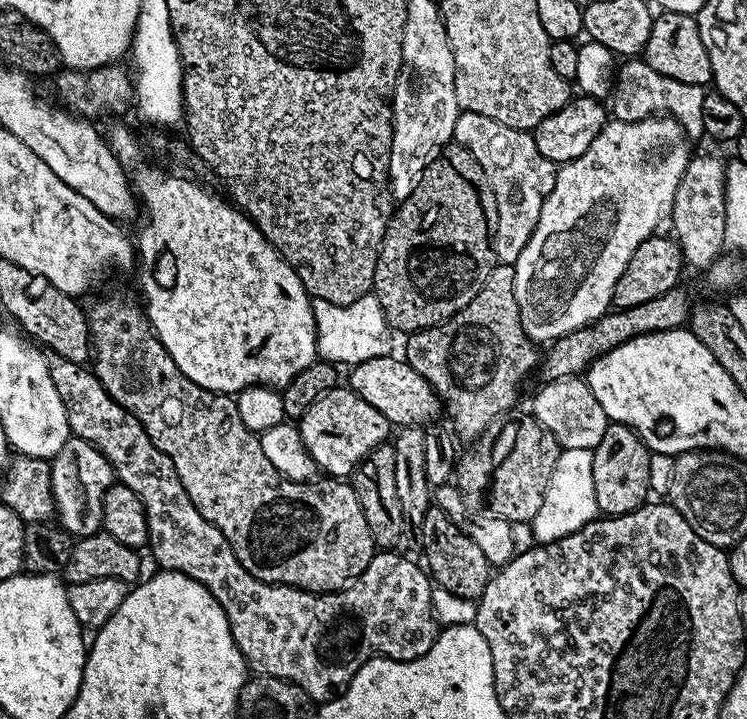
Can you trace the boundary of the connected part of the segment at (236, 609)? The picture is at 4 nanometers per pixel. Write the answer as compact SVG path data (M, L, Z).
M63 358L53 359L48 364L48 368L49 374L53 378L54 386L57 387L58 395L62 398L62 403L66 410L66 418L69 420L71 435L93 444L110 462L115 479L119 483L130 486L130 490L134 490L134 494L138 494L138 498L142 500L142 506L146 510L146 518L148 519L147 547L149 549L152 548L152 556L160 563L159 567L170 572L186 574L190 578L197 580L202 586L206 586L206 590L210 590L210 594L214 594L218 606L222 606L222 610L226 614L226 622L230 626L230 634L234 638L238 650L244 655L245 665L255 675L273 676L274 678L289 680L291 684L297 684L313 702L323 702L331 700L333 696L340 695L352 680L353 674L373 657L387 656L390 660L413 660L419 656L424 656L430 650L430 646L434 646L438 635L438 621L435 610L432 608L432 589L434 584L427 571L421 565L419 568L414 561L407 560L404 556L399 556L399 551L396 550L377 551L376 555L372 557L370 566L366 566L366 570L356 581L341 590L341 592L308 592L305 588L292 588L288 584L267 584L258 578L254 578L254 574L250 574L250 570L246 570L246 566L242 566L242 562L238 562L238 558L234 554L230 542L226 542L222 530L218 530L210 522L206 522L206 518L202 518L202 514L198 514L198 506L194 506L194 502L190 502L190 494L186 494L186 490L178 478L178 470L174 470L174 462L170 462L168 455L162 450L158 450L154 446L154 442L150 442L150 434L146 434L142 422L138 422L138 418L134 418L134 414L130 414L125 408L118 406L118 402L114 402L114 398L110 398L110 394L106 394L102 382L98 382L95 371L88 369L87 372L87 367L84 364L76 364L73 360Z

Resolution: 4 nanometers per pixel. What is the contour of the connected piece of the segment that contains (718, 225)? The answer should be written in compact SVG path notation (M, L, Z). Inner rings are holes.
M693 155L686 166L686 174L682 174L682 182L678 182L670 225L689 269L707 270L725 251L727 177L725 161L720 161L716 156Z

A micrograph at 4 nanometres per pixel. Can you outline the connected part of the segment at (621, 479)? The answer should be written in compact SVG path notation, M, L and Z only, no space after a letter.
M609 423L602 442L592 449L594 458L594 498L604 516L621 516L641 508L650 496L650 458L652 452L645 446L633 428L625 424Z

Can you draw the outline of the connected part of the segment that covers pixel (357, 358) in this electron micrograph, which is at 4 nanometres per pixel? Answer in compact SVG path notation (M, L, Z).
M369 294L349 304L331 304L313 299L312 313L316 323L316 351L323 359L337 366L351 366L366 362L366 358L389 355L390 329L376 295Z

